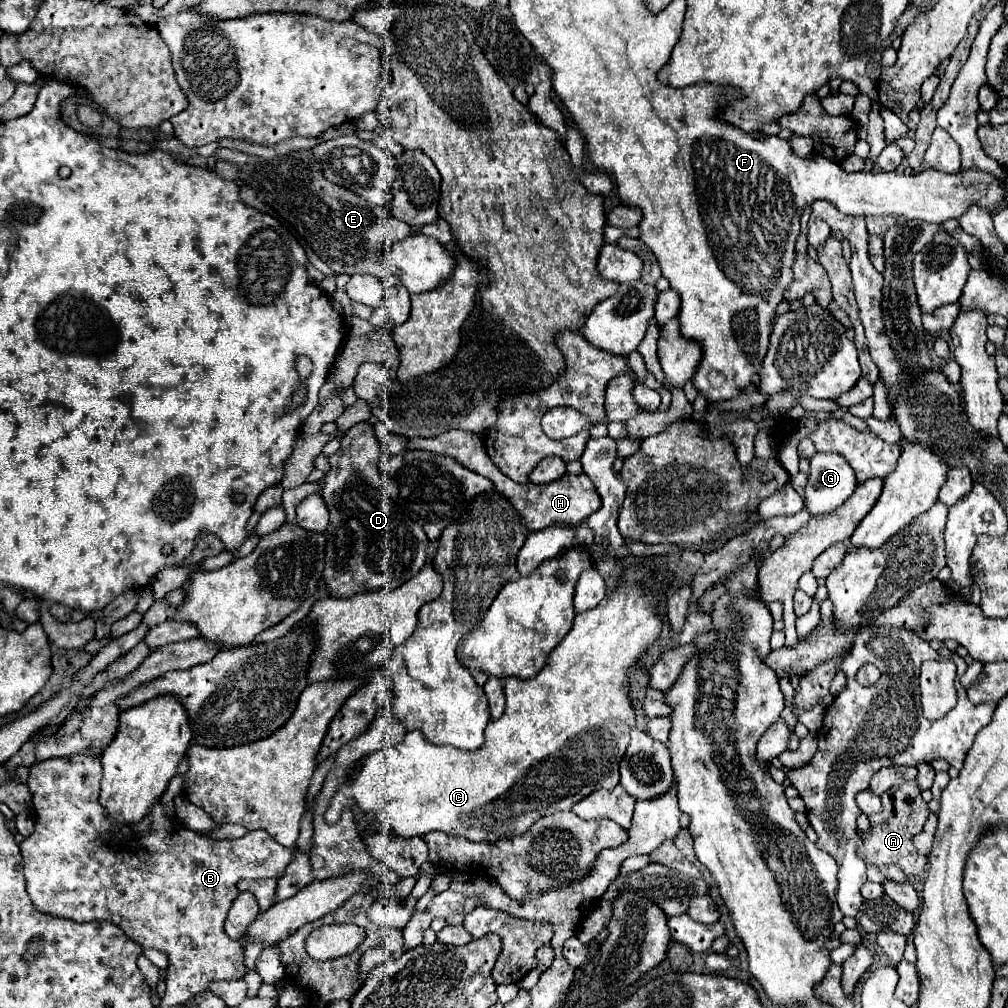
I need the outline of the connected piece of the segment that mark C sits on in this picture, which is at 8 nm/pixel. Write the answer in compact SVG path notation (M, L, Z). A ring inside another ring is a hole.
M636 568L636 570L628 570L626 572L626 582L620 584L620 588L616 588L612 594L608 594L596 608L588 610L588 612L582 612L582 614L576 614L574 618L574 626L572 630L564 636L564 640L550 652L550 660L546 662L546 666L534 676L534 678L528 678L528 680L522 680L522 678L516 678L516 676L510 676L506 678L506 684L504 684L504 692L506 692L506 710L502 714L502 718L498 720L492 720L488 726L486 726L486 742L474 750L474 752L466 752L466 750L458 750L458 748L452 748L452 746L436 746L436 744L430 744L422 730L412 730L406 734L406 738L392 746L392 748L382 748L374 754L366 754L358 766L348 774L348 780L340 784L340 788L336 790L336 794L332 796L330 800L330 806L328 810L324 812L324 820L334 824L342 812L346 808L350 808L354 812L354 816L358 818L364 818L364 816L374 816L378 822L384 822L384 826L392 826L392 830L400 836L400 838L414 838L414 836L424 836L428 832L434 832L434 830L440 830L440 832L446 832L446 834L452 834L452 836L462 836L462 838L468 838L472 842L496 842L496 840L502 840L502 838L514 838L514 836L520 836L524 832L530 830L530 826L540 820L542 816L546 816L550 810L552 814L554 812L560 812L560 810L572 810L572 806L580 800L584 800L588 794L592 794L594 790L598 788L608 788L612 790L616 784L618 784L618 764L626 752L626 746L630 742L630 730L634 728L634 710L630 706L630 700L628 700L628 694L626 694L626 686L628 686L628 668L640 658L640 654L658 638L658 634L662 632L662 622L656 614L656 604L658 604L658 592L650 590L650 588L644 588L642 586L642 580L648 576L650 572L644 570L644 568Z

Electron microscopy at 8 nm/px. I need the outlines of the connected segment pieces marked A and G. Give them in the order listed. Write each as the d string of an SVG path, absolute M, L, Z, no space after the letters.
M904 782L900 786L890 788L880 798L882 798L882 812L872 814L870 816L870 830L860 834L860 842L856 848L860 858L878 870L882 866L894 864L894 866L900 866L900 870L906 872L906 876L924 874L926 864L928 864L928 856L922 856L916 850L914 836L922 832L930 810L928 810L928 804L920 796L918 784L916 782Z
M818 452L810 458L810 476L804 490L804 508L812 516L836 510L854 492L854 470L840 454Z

